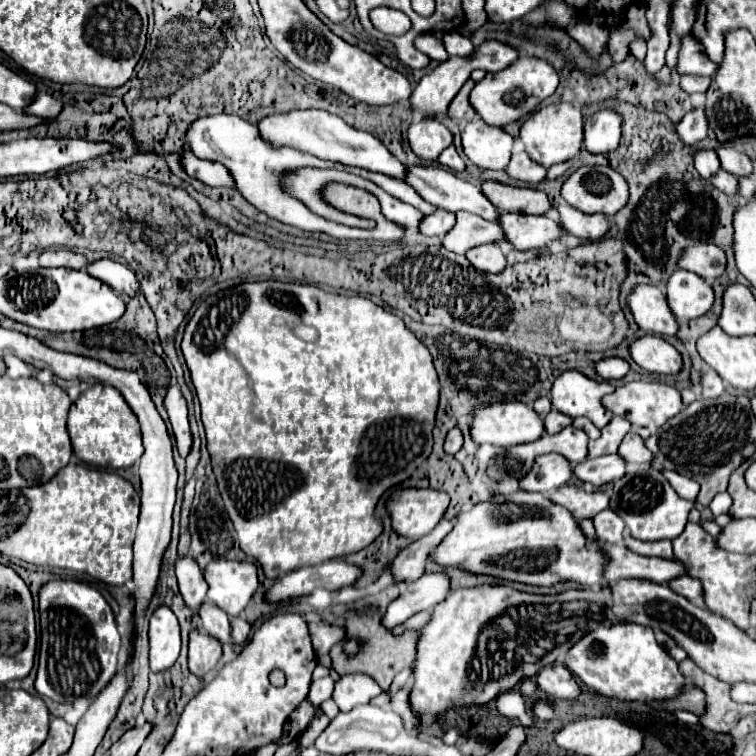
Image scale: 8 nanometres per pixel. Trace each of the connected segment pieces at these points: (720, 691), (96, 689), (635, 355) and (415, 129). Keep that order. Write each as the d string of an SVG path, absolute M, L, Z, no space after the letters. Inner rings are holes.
M690 658L678 662L678 666L684 678L706 694L706 712L700 716L700 724L708 730L728 734L746 716L746 704L736 704L730 698L730 684L702 672Z
M52 580L40 590L40 664L36 692L62 704L76 698L94 698L116 676L120 634L110 604L104 596L76 580Z
M644 334L630 342L632 360L646 372L676 374L682 368L682 358L672 344L656 334Z
M420 118L410 124L408 142L420 158L436 160L440 152L452 144L452 134L440 118Z

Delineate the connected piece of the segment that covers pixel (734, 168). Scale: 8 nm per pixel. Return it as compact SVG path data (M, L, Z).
M720 146L720 148L716 148L716 154L720 158L720 166L724 170L728 170L730 174L748 176L752 172L752 162L750 162L750 158L744 152L740 152L736 148Z

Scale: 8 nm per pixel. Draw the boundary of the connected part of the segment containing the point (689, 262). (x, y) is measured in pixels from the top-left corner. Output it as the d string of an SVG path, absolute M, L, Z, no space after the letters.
M696 244L682 250L678 258L678 268L700 274L704 282L712 284L726 268L726 254L716 244Z

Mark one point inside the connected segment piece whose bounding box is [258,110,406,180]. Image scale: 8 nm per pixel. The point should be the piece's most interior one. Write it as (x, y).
(318, 132)

